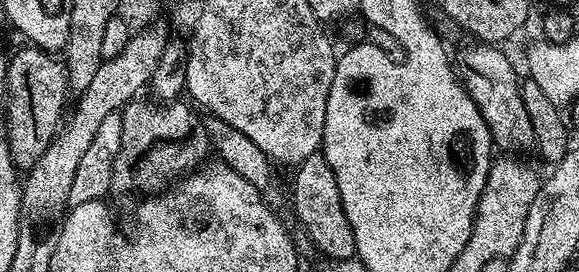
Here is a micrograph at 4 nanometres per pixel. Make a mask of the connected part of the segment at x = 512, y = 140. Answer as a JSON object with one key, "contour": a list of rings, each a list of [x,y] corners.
{"contour":[[[475,41],[474,46],[462,46],[456,54],[456,73],[467,92],[472,96],[480,116],[484,116],[484,124],[488,124],[491,143],[502,152],[522,152],[534,146],[532,120],[528,120],[528,112],[524,108],[524,100],[518,91],[520,77],[514,71],[505,49],[497,45]]]}

